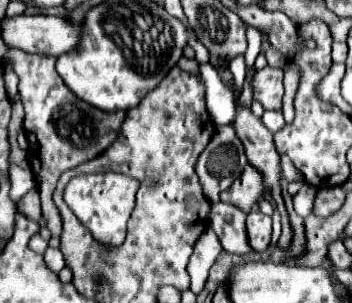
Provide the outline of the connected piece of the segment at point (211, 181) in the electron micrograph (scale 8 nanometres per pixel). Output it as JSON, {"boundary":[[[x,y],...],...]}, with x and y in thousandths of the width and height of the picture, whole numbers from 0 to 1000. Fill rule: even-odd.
{"boundary":[[[659,409],[614,416],[614,436],[580,502],[563,515],[557,574],[597,667],[619,667],[619,640],[642,627],[699,548],[693,488]]]}

